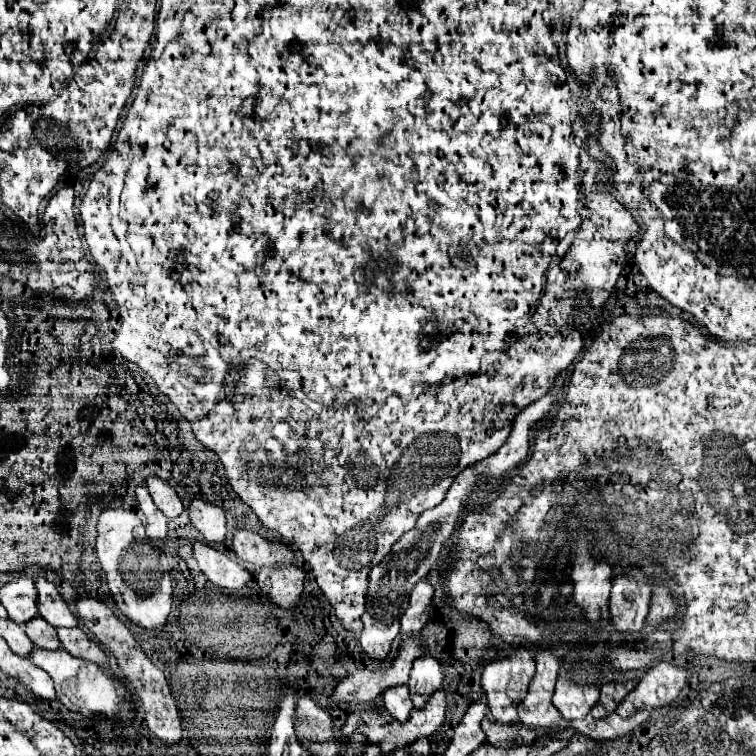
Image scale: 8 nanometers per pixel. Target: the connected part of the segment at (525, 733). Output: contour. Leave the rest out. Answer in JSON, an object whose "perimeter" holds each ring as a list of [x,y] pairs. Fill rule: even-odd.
{"perimeter":[[[484,717],[482,729],[486,733],[486,741],[492,745],[512,747],[536,741],[534,727],[528,727],[524,723],[498,723],[492,717]]]}

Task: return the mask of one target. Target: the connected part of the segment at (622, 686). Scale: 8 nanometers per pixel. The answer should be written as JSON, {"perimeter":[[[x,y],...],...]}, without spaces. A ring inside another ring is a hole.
{"perimeter":[[[628,681],[628,683],[604,683],[600,687],[600,699],[592,707],[590,715],[600,719],[600,717],[606,717],[608,713],[612,713],[618,707],[618,703],[622,701],[622,697],[632,689],[632,685],[634,685],[632,681]]]}

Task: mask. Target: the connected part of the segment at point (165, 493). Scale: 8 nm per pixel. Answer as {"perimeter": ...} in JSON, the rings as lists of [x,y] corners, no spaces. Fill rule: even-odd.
{"perimeter":[[[150,475],[146,479],[146,485],[148,485],[148,491],[150,491],[156,507],[166,517],[178,517],[182,513],[182,509],[184,509],[182,507],[182,501],[180,501],[176,489],[168,481],[164,481],[164,479],[156,477],[156,475]]]}

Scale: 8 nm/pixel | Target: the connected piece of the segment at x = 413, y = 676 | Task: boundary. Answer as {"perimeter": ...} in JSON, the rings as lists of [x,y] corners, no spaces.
{"perimeter":[[[422,655],[414,661],[412,673],[410,673],[410,697],[416,707],[424,707],[424,701],[432,697],[442,687],[444,681],[444,671],[442,671],[442,661],[432,657],[432,655]]]}

